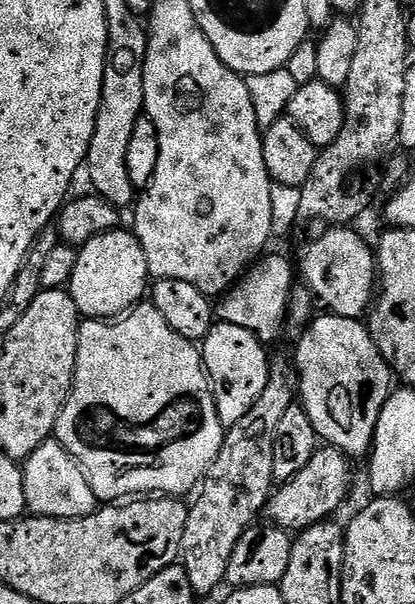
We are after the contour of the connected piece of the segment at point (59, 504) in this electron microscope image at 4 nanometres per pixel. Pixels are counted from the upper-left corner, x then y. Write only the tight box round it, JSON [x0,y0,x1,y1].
[21,438,100,520]

